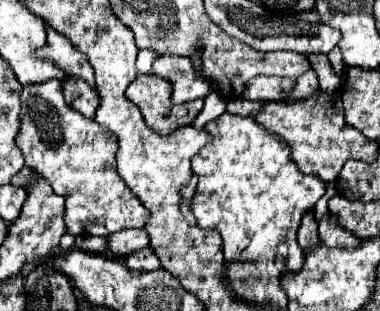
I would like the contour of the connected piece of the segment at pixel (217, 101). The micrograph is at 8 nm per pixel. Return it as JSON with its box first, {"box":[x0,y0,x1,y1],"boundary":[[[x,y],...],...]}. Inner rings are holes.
{"box":[192,90,226,126],"boundary":[[[214,90],[206,96],[206,102],[204,102],[204,108],[202,112],[198,114],[198,118],[192,122],[194,126],[204,126],[206,122],[218,118],[220,114],[226,112],[226,102],[222,98],[218,98],[218,94],[214,94]]]}

